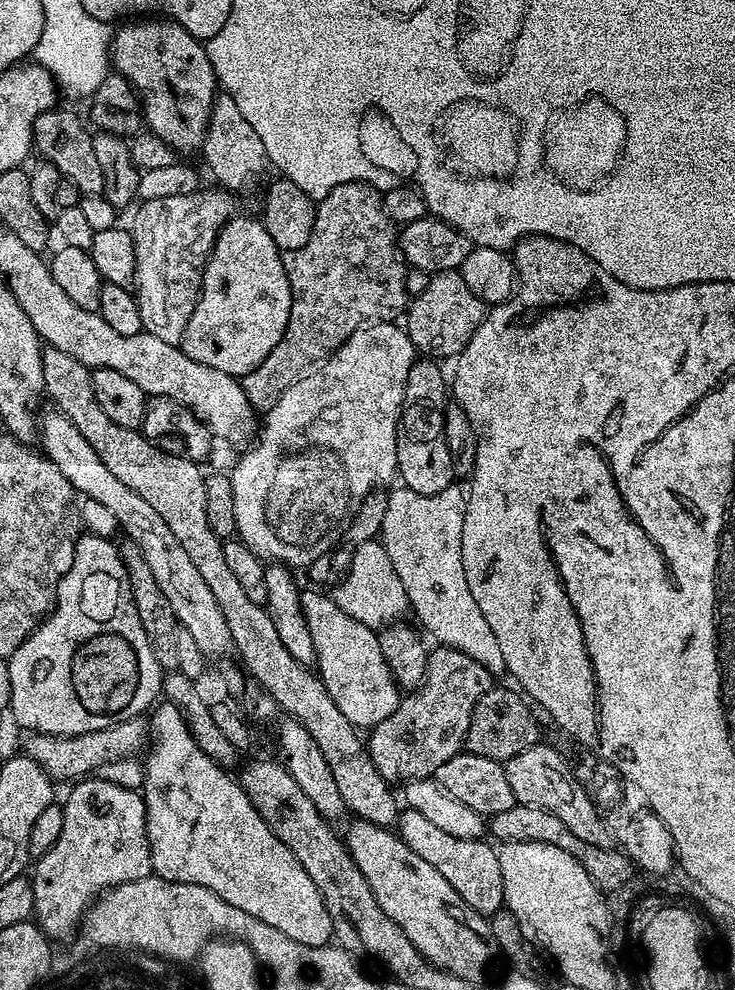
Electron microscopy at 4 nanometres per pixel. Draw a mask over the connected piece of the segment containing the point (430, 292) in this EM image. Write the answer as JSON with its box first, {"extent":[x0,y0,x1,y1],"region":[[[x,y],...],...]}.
{"extent":[406,270,485,358],"region":[[[459,270],[438,272],[430,276],[426,290],[411,297],[406,308],[406,331],[417,353],[428,358],[455,358],[474,338],[474,330],[483,322],[485,311],[485,304],[466,286],[466,278],[462,278]]]}

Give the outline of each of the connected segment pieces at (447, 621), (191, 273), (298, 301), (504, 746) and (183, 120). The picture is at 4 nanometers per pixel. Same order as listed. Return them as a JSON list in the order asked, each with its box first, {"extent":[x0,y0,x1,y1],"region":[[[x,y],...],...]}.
[{"extent":[378,486,508,678],"region":[[[397,486],[386,496],[384,506],[378,539],[386,554],[390,554],[394,574],[402,578],[402,590],[406,590],[411,615],[420,619],[419,627],[424,627],[437,645],[462,650],[462,654],[470,654],[470,658],[482,662],[493,678],[503,677],[508,670],[506,658],[502,658],[494,630],[490,630],[482,610],[478,610],[478,602],[474,602],[462,570],[465,489],[453,486],[438,494],[416,494]]]},{"extent":[130,186,238,345],"region":[[[219,186],[211,187],[174,198],[145,200],[139,205],[141,208],[133,214],[132,224],[130,223],[136,258],[134,292],[138,314],[142,318],[144,331],[149,332],[154,338],[162,338],[162,342],[167,344],[179,345],[183,341],[186,326],[190,322],[190,314],[194,314],[194,306],[200,297],[204,267],[208,264],[212,248],[225,224],[238,212],[237,197],[233,193]]]},{"extent":[242,180,410,410],"region":[[[360,180],[334,186],[330,194],[320,199],[316,206],[316,221],[310,234],[310,242],[287,253],[284,268],[288,272],[292,305],[282,342],[278,342],[278,346],[274,346],[274,350],[266,354],[264,361],[242,378],[246,398],[257,410],[272,408],[274,402],[282,398],[284,391],[295,380],[299,380],[313,366],[327,360],[359,328],[373,322],[395,321],[396,315],[405,311],[410,300],[404,285],[406,265],[398,251],[397,225],[390,212],[384,208],[381,189],[375,184],[364,184]]]},{"extent":[464,686,541,762],"region":[[[494,686],[480,696],[480,701],[474,706],[474,714],[470,718],[470,726],[466,730],[464,748],[467,751],[482,758],[503,762],[514,758],[514,754],[520,754],[522,750],[534,746],[541,739],[540,724],[528,709],[529,701],[515,687],[512,688]]]},{"extent":[110,18,218,153],"region":[[[140,18],[135,22],[124,22],[119,29],[115,29],[112,46],[110,49],[110,64],[113,69],[119,75],[125,76],[128,79],[128,83],[132,85],[142,109],[142,120],[146,125],[147,131],[152,132],[158,138],[162,138],[162,142],[166,142],[171,148],[179,150],[181,153],[188,152],[191,148],[196,150],[203,149],[204,139],[208,136],[208,119],[212,113],[212,103],[218,95],[218,81],[216,79],[216,71],[214,66],[210,66],[210,58],[208,57],[207,47],[201,41],[197,40],[196,37],[191,36],[189,32],[185,30],[180,24],[175,24],[174,21],[167,18]]]}]

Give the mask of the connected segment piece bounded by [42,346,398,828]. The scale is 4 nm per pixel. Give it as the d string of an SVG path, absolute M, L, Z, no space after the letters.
M45 347L42 375L47 399L56 403L53 404L55 411L70 418L70 422L78 426L78 434L82 434L82 438L94 446L94 454L102 458L102 466L106 466L114 478L130 486L134 494L146 498L146 502L150 502L150 506L154 506L156 513L166 521L166 526L170 526L174 538L178 538L190 562L194 562L198 574L202 574L210 594L214 594L214 602L218 602L218 610L222 610L222 618L226 618L226 626L230 626L232 648L240 655L245 670L269 692L265 693L277 709L284 711L285 717L306 726L306 734L314 738L322 758L326 758L334 774L334 782L338 785L338 794L342 794L345 809L353 812L353 817L382 828L395 825L398 820L397 793L396 796L392 793L393 785L384 780L374 766L365 741L356 737L356 725L350 723L338 706L334 706L334 698L330 698L319 675L299 664L290 650L282 646L282 638L278 638L278 629L274 622L270 622L267 607L250 602L242 591L242 585L230 571L230 566L226 566L221 537L213 534L206 518L206 476L200 473L201 465L189 460L187 455L175 456L172 452L163 452L159 443L147 440L144 433L137 429L123 428L118 426L118 422L110 422L102 406L98 406L98 398L94 398L92 373L82 362L78 362L78 358L70 358L70 354L62 354L62 350L57 348Z

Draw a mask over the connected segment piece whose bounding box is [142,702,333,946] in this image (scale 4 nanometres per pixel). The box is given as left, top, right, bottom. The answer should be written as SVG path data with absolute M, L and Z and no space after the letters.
M160 702L155 705L150 716L150 747L142 760L144 784L142 795L146 806L146 830L155 875L170 882L197 884L210 889L218 898L262 918L266 926L282 930L294 940L306 946L324 946L333 939L330 914L322 902L318 886L314 886L310 874L302 870L302 862L286 850L286 846L262 822L258 810L235 779L227 771L214 763L200 749L192 737L184 713L173 704Z

